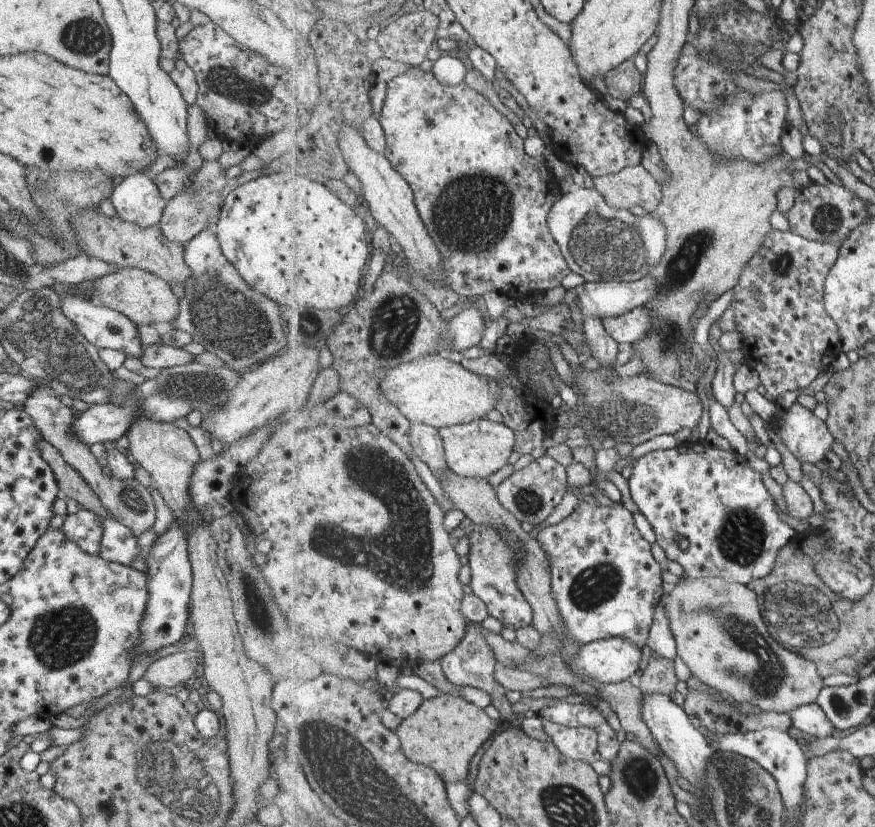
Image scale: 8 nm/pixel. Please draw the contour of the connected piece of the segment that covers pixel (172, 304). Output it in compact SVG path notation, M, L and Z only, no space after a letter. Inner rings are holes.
M118 267L94 282L94 293L87 299L126 316L135 326L171 323L178 315L178 301L169 285L158 276L137 267Z

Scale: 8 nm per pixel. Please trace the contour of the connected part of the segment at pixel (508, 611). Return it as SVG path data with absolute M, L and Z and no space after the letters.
M473 522L465 530L470 549L469 565L471 568L470 588L488 606L489 614L497 618L504 627L512 627L519 631L525 626L532 625L534 610L529 604L524 592L520 589L518 574L520 574L521 559L525 550L521 540L506 530L507 526L500 524L477 525Z

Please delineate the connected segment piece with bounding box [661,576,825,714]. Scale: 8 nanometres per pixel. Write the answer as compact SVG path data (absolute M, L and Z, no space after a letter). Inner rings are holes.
M683 577L673 587L666 587L661 604L666 608L678 644L678 656L687 664L685 673L698 676L704 683L729 694L739 703L752 702L759 709L791 714L803 705L815 703L825 688L825 677L816 662L782 645L768 629L758 594L751 587L723 577L689 579Z

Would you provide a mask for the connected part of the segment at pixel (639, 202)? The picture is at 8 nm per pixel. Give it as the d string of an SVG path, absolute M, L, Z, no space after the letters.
M642 164L617 174L591 176L591 180L597 192L618 209L641 206L653 213L664 195L660 182Z

